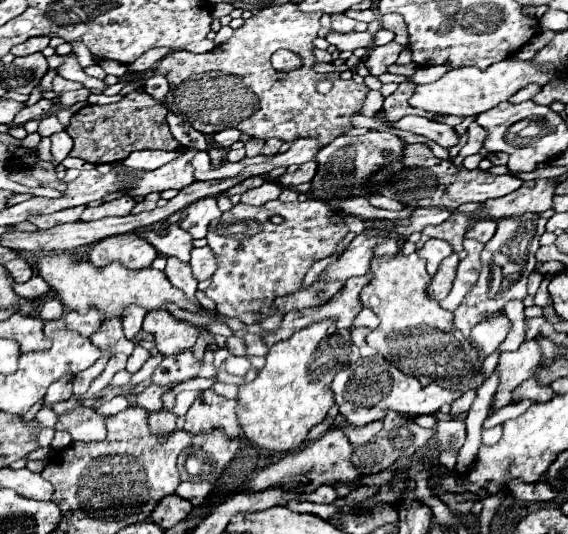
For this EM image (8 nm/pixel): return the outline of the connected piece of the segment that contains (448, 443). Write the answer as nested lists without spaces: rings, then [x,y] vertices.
[[[437,422],[435,436],[439,444],[443,445],[444,451],[439,457],[440,465],[449,471],[454,470],[459,448],[465,442],[465,424],[463,422]]]

